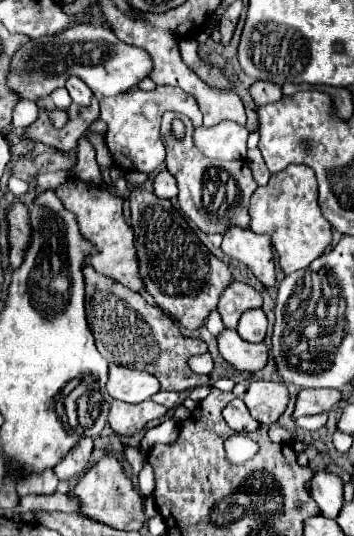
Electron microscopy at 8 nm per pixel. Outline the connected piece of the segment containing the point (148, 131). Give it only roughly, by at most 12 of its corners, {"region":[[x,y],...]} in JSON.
{"region":[[179,88],[131,90],[101,100],[113,164],[153,172],[166,158],[163,112],[189,114]]}

